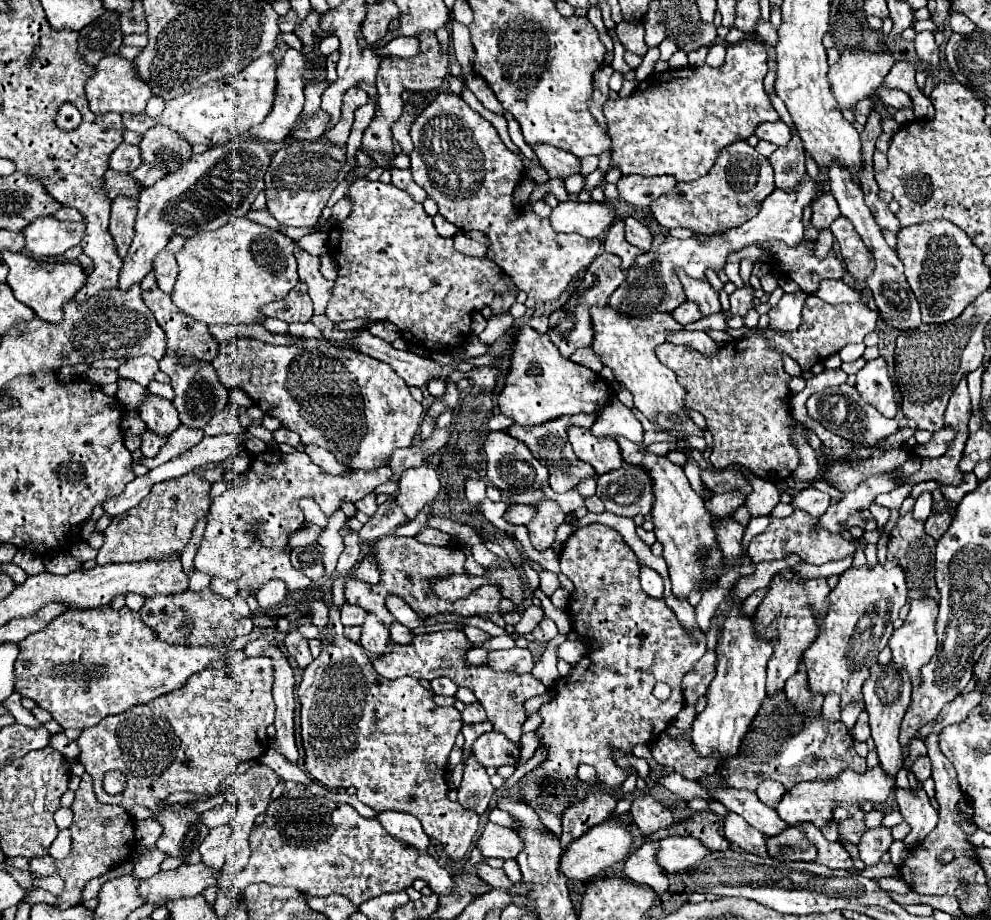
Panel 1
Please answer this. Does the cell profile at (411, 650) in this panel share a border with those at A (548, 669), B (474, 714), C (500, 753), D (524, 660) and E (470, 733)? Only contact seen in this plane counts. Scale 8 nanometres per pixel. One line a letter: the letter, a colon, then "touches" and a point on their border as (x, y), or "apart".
A: touches (539, 679)
B: touches (483, 708)
C: touches (506, 736)
D: touches (506, 671)
E: touches (491, 723)

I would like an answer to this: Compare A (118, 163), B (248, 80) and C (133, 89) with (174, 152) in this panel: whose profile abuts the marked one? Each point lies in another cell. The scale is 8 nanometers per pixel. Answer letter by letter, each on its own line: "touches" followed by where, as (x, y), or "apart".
A: touches (139, 154)
B: touches (170, 130)
C: apart

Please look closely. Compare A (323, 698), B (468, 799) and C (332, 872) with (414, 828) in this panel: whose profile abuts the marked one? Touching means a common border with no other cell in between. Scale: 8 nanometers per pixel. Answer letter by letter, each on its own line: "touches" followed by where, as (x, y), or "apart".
A: touches (408, 814)
B: apart
C: touches (397, 838)

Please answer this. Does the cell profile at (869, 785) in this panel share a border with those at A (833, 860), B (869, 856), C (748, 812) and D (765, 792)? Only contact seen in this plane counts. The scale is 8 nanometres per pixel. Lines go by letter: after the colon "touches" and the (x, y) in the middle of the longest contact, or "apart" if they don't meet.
A: touches (807, 821)
B: apart
C: touches (781, 818)
D: touches (780, 799)

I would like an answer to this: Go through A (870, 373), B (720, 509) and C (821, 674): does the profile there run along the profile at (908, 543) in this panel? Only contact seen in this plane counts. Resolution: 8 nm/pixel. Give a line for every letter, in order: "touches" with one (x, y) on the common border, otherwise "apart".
A: apart
B: apart
C: touches (903, 576)

